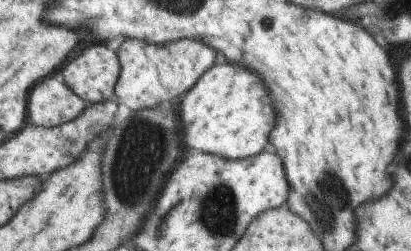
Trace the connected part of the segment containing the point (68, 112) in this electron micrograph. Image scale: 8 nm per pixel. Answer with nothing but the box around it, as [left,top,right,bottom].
[28,72,84,126]

